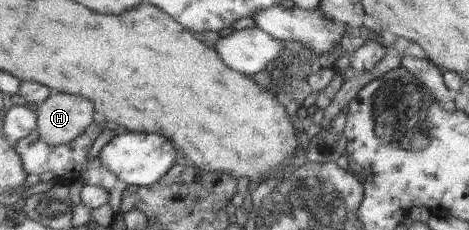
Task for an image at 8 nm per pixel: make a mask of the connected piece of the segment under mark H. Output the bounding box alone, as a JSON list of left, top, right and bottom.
[37,92,98,145]

